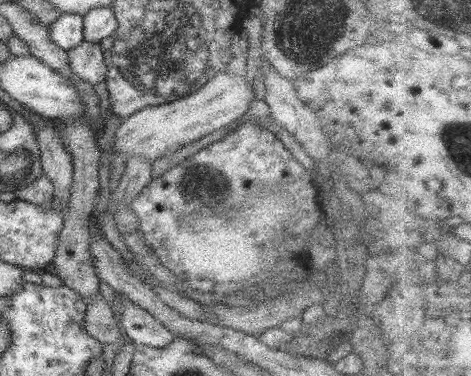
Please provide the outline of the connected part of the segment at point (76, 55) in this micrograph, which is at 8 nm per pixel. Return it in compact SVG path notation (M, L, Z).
M83 40L78 46L66 50L66 57L72 73L83 82L94 86L105 80L106 65L98 43Z

